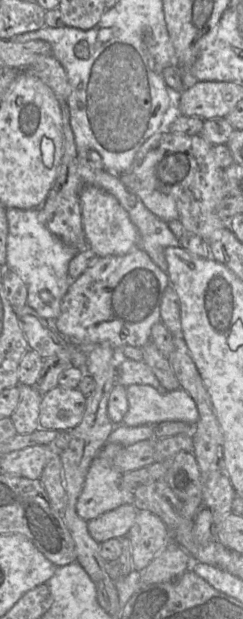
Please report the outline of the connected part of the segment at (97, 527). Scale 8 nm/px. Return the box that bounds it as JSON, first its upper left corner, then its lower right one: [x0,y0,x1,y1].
[87,504,138,543]

